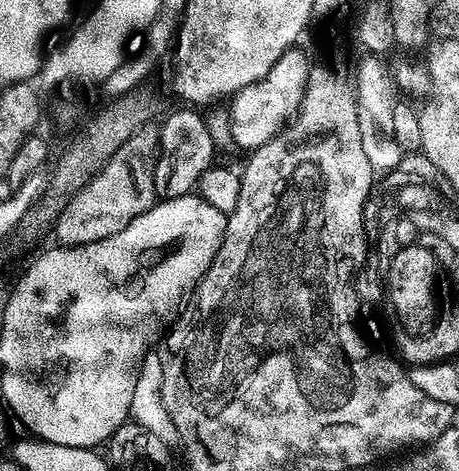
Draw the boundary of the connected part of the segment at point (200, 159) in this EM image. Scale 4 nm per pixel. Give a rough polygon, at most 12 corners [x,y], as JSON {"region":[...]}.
{"region":[[190,106],[158,128],[154,195],[191,195],[215,163],[214,136]]}

